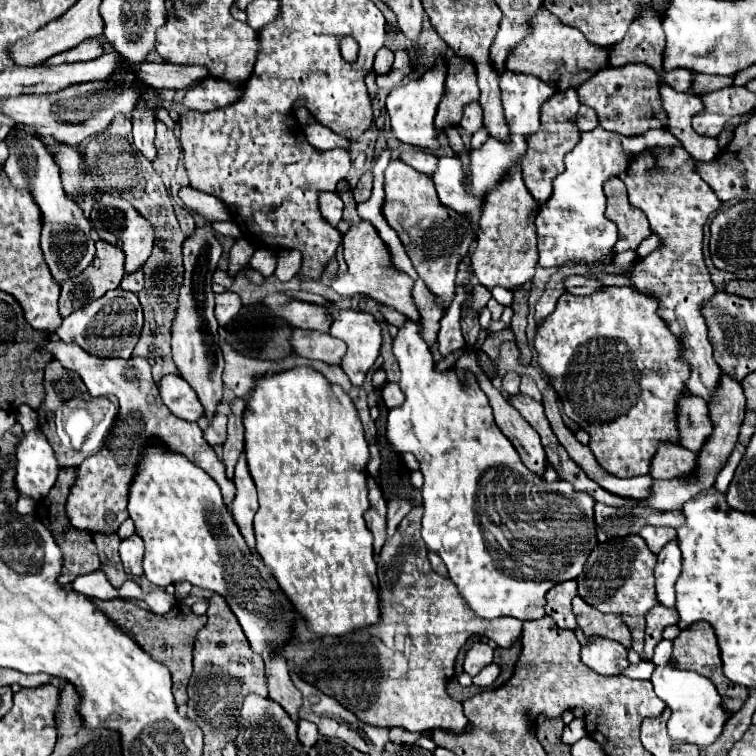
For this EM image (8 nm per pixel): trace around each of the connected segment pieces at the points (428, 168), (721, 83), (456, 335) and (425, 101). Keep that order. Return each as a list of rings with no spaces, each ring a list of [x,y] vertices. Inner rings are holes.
[[[404,152],[402,154],[402,160],[408,162],[414,170],[432,176],[440,158],[434,156],[434,154],[426,154],[426,152]]]
[[[694,72],[692,76],[694,76],[694,80],[692,80],[690,90],[698,96],[704,96],[708,92],[714,92],[714,90],[720,90],[726,86],[732,86],[732,82],[734,82],[734,76],[716,76],[716,74],[700,74],[700,72]]]
[[[456,286],[456,296],[452,304],[444,310],[444,316],[440,320],[440,332],[438,332],[438,350],[442,356],[466,344],[462,330],[460,330],[460,314],[462,314],[466,298],[468,298],[468,290],[464,286]]]
[[[438,56],[434,66],[426,70],[422,76],[412,78],[408,84],[398,86],[390,92],[386,98],[386,110],[392,122],[392,134],[406,144],[422,146],[422,148],[436,148],[436,130],[434,130],[434,114],[436,104],[440,102],[440,96],[444,92],[444,78],[446,78],[446,58]]]

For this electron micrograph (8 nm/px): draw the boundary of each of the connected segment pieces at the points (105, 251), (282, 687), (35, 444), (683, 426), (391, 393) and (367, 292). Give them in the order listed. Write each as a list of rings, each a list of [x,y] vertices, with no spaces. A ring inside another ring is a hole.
[[[98,240],[96,254],[90,266],[82,274],[62,282],[60,316],[66,318],[74,310],[84,308],[92,300],[104,296],[108,290],[118,288],[122,276],[124,276],[124,254],[120,252],[120,248],[104,240]]]
[[[272,652],[264,656],[264,676],[266,676],[266,688],[270,694],[270,700],[278,702],[292,716],[292,720],[298,722],[302,696],[300,696],[300,690],[290,680],[288,664],[280,652]]]
[[[40,428],[26,432],[16,444],[16,490],[22,496],[40,500],[54,486],[58,470],[60,466]]]
[[[684,394],[680,396],[678,412],[678,444],[692,452],[698,452],[712,432],[708,406],[700,396]]]
[[[386,384],[382,388],[382,400],[388,408],[394,408],[394,406],[400,406],[404,402],[404,394],[402,394],[398,384]]]
[[[360,220],[358,224],[352,224],[348,228],[348,232],[344,234],[342,246],[344,246],[344,260],[348,264],[348,272],[342,274],[340,278],[334,278],[330,288],[334,292],[338,292],[340,296],[364,294],[364,296],[368,296],[368,298],[372,298],[380,304],[396,308],[398,312],[408,316],[412,322],[420,324],[420,312],[418,312],[418,308],[412,300],[414,280],[408,274],[398,272],[394,268],[394,264],[390,260],[390,254],[388,254],[388,246],[378,236],[378,230],[368,220]]]

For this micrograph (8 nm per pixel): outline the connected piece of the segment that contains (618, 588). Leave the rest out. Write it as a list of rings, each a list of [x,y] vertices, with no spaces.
[[[632,534],[624,538],[612,538],[604,544],[598,544],[590,552],[584,564],[584,572],[576,578],[578,594],[600,612],[644,618],[658,604],[654,588],[654,566],[656,554],[652,554],[642,536]]]

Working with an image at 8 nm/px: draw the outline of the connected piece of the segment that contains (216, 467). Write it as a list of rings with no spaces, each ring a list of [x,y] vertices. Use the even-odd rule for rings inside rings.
[[[52,340],[48,344],[52,348],[52,354],[64,368],[80,374],[84,384],[88,386],[88,392],[92,396],[106,396],[114,394],[120,400],[120,414],[116,416],[116,424],[112,426],[112,432],[108,434],[108,440],[104,442],[104,448],[88,456],[80,466],[78,466],[78,480],[68,496],[66,504],[66,514],[72,522],[72,526],[80,530],[90,530],[90,532],[116,532],[118,526],[128,518],[126,510],[126,500],[128,500],[128,480],[132,478],[132,464],[136,464],[136,452],[140,448],[140,440],[144,436],[160,436],[170,448],[176,448],[182,452],[188,460],[192,460],[196,466],[200,466],[204,472],[208,472],[218,486],[222,488],[224,504],[230,506],[234,500],[234,482],[230,482],[224,474],[224,464],[218,460],[214,454],[212,446],[204,440],[202,428],[196,422],[186,422],[174,416],[160,400],[158,386],[152,380],[150,374],[150,364],[144,358],[98,358],[76,344],[64,344],[60,340]]]

